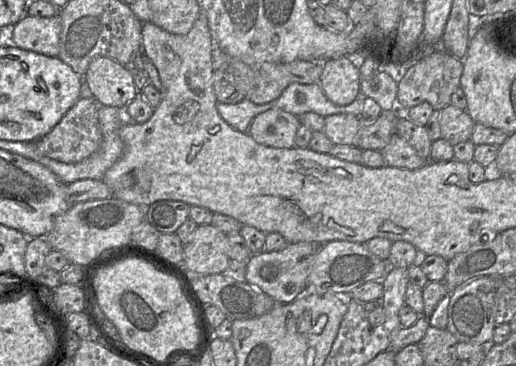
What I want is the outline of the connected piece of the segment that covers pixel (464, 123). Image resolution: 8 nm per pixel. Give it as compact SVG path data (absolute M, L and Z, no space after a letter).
M453 105L439 110L441 138L452 146L470 140L474 129L474 121L467 113Z

